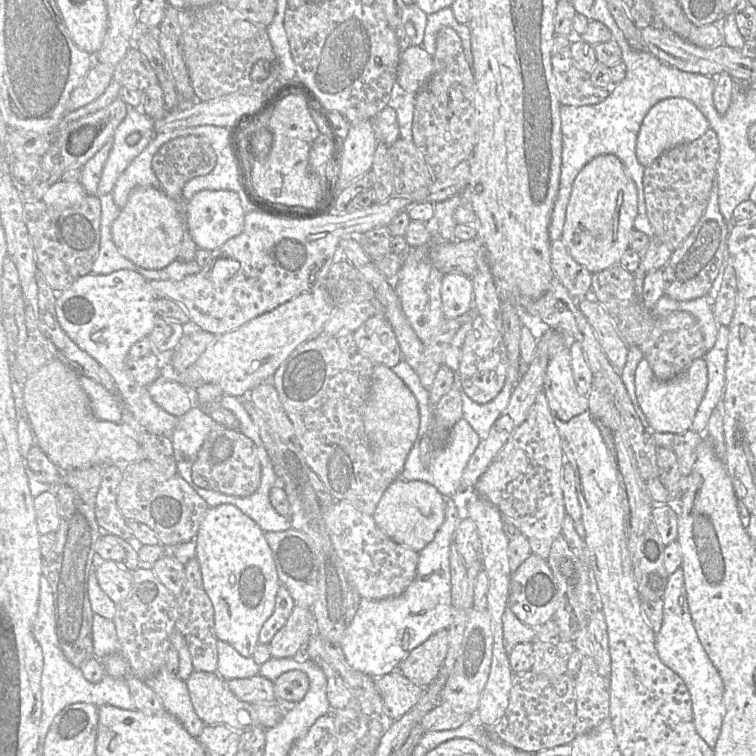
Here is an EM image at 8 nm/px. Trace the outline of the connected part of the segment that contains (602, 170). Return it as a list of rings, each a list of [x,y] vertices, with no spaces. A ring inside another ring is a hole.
[[[611,154],[590,160],[573,181],[566,207],[562,241],[570,255],[596,274],[620,263],[638,213],[637,188],[620,159]]]

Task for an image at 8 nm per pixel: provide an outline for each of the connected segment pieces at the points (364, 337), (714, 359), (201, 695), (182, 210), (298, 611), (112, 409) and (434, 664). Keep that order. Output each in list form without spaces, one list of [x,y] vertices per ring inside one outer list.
[[[382,314],[368,318],[353,335],[358,352],[375,364],[392,369],[403,360],[395,333]]]
[[[719,326],[713,348],[703,357],[707,366],[707,388],[690,428],[699,434],[706,431],[712,412],[723,396],[726,382],[728,337],[728,327]]]
[[[193,671],[185,683],[194,711],[205,725],[225,725],[236,732],[259,727],[253,705],[238,699],[228,687],[227,681],[216,672]]]
[[[187,135],[170,140],[160,147],[152,159],[152,169],[165,194],[177,203],[177,211],[184,223],[184,235],[177,259],[185,262],[194,261],[199,249],[187,230],[187,202],[182,191],[185,184],[192,178],[209,174],[215,167],[217,156],[206,138]]]
[[[295,606],[285,625],[268,643],[272,658],[292,658],[315,632],[312,608]]]
[[[78,376],[80,384],[87,393],[92,412],[99,420],[121,422],[124,405],[119,396],[107,390],[100,383],[86,376]]]
[[[442,629],[413,649],[398,665],[398,670],[421,688],[427,688],[437,677],[448,650],[448,633]]]

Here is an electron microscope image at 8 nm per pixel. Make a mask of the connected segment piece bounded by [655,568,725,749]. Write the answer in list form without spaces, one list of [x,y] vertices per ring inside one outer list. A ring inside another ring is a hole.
[[[682,568],[669,575],[662,600],[663,623],[660,630],[655,633],[656,651],[660,660],[684,681],[691,696],[695,730],[713,749],[725,715],[724,684],[695,630],[689,611]]]

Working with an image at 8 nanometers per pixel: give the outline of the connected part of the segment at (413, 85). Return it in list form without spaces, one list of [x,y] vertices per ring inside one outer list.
[[[422,46],[403,51],[397,68],[397,89],[416,94],[433,73],[432,57]]]

